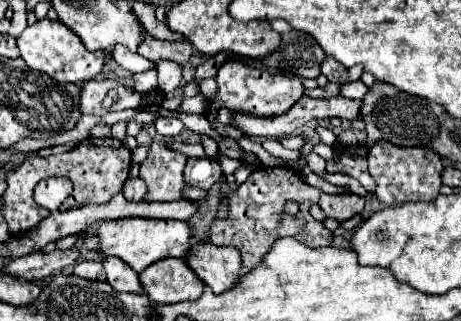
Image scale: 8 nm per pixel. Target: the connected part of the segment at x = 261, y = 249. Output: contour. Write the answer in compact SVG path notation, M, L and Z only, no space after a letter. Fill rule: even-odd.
M266 167L260 171L254 171L246 183L242 183L236 191L230 189L228 181L220 183L220 195L228 199L228 217L226 219L214 219L210 225L210 243L214 245L232 245L242 251L242 271L248 273L256 269L262 259L266 257L268 249L274 245L274 241L284 237L294 237L300 243L308 247L326 247L332 243L332 231L324 227L324 223L316 221L308 209L312 203L324 203L326 215L344 215L344 221L354 217L364 209L364 199L360 195L330 195L320 189L310 187L298 171L290 167ZM296 201L298 213L288 215L286 203Z

